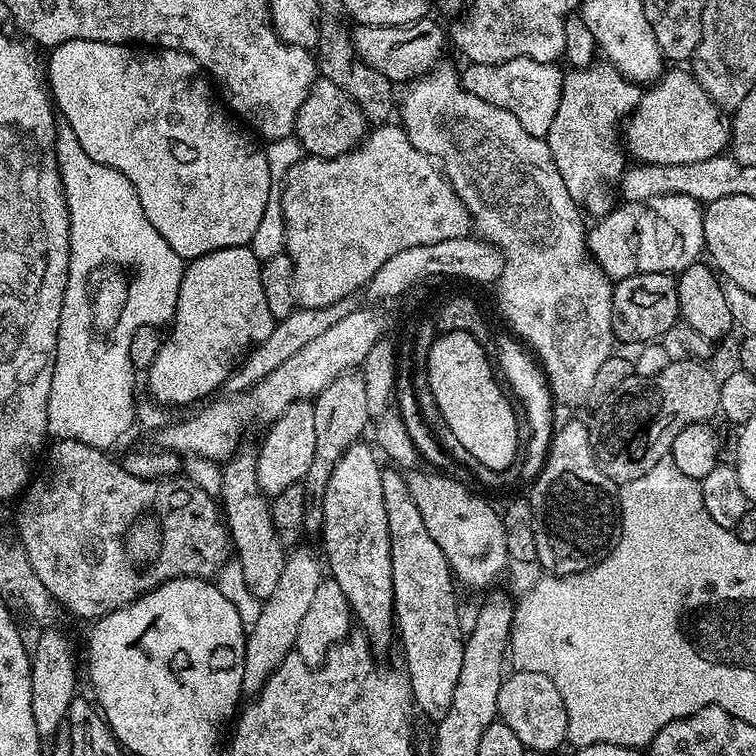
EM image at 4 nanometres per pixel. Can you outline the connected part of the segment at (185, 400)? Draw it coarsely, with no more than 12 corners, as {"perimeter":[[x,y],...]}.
{"perimeter":[[251,247],[187,261],[146,369],[156,404],[207,401],[266,342]]}

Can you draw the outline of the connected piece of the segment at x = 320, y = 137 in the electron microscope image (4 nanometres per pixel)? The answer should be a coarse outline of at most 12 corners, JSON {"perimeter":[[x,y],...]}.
{"perimeter":[[320,78],[296,115],[309,156],[329,160],[366,135],[362,110]]}

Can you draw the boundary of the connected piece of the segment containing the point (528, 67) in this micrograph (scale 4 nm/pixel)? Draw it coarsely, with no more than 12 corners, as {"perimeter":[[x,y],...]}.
{"perimeter":[[514,58],[465,63],[462,86],[547,137],[565,73]]}

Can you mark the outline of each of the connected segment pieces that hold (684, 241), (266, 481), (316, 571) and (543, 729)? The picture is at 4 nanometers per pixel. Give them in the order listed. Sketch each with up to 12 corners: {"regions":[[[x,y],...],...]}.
{"regions":[[[629,200],[586,232],[609,280],[679,274],[705,247],[700,201]],[[299,400],[267,425],[256,481],[271,498],[314,462],[314,410]],[[304,547],[285,557],[247,633],[245,693],[295,649],[324,578]],[[505,675],[497,717],[529,753],[565,747],[566,706],[550,678]]]}

